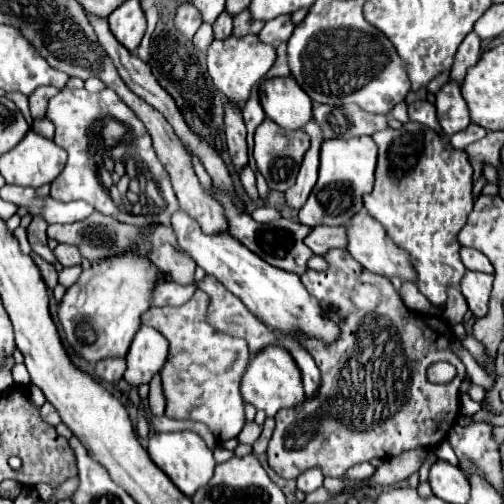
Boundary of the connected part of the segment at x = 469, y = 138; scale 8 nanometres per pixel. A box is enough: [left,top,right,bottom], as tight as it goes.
[450,124,486,148]

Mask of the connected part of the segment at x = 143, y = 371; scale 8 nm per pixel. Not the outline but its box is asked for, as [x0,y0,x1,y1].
[122,326,168,386]

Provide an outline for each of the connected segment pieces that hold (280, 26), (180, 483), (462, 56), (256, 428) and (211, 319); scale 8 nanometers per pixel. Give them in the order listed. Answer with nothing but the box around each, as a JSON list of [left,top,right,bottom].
[[260,14,294,44],[148,430,214,496],[450,32,480,82],[238,422,262,444],[194,274,276,354]]

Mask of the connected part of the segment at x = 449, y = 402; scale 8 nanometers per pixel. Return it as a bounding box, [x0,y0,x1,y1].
[266,250,466,478]

